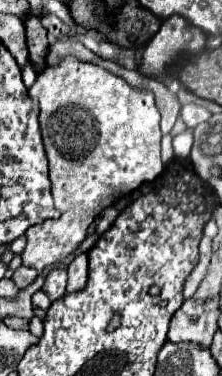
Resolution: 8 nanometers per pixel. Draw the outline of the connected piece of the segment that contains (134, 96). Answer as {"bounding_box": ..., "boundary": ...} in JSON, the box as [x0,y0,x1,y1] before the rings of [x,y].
{"bounding_box":[21,56,163,272],"boundary":[[[75,56],[63,58],[59,66],[45,66],[45,70],[37,76],[35,84],[29,88],[29,96],[39,100],[39,122],[45,152],[49,158],[49,180],[55,208],[61,212],[61,218],[45,220],[39,226],[31,226],[25,234],[27,248],[21,254],[23,266],[33,266],[43,272],[47,266],[61,262],[71,252],[75,252],[75,248],[85,240],[89,224],[101,210],[139,188],[145,180],[155,180],[161,174],[163,134],[159,130],[159,110],[149,90],[133,88],[109,70],[91,62],[75,60]]]}

